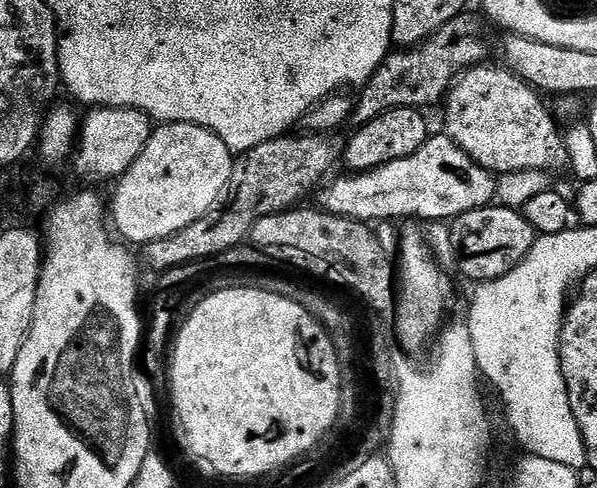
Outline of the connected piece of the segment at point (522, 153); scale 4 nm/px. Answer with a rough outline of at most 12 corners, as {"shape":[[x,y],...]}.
{"shape":[[510,69],[447,90],[446,136],[492,175],[566,170],[568,142]]}

